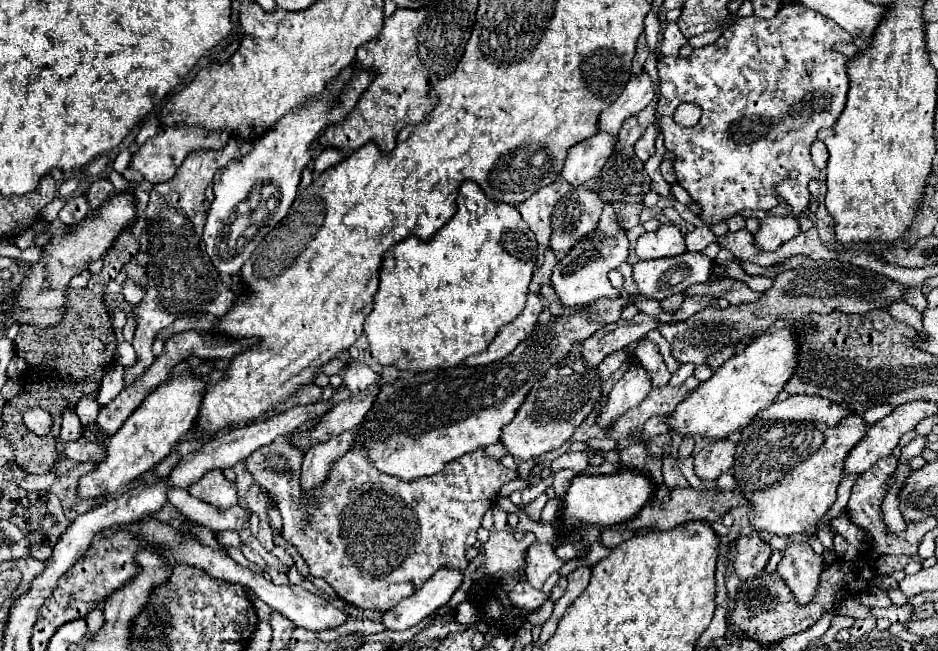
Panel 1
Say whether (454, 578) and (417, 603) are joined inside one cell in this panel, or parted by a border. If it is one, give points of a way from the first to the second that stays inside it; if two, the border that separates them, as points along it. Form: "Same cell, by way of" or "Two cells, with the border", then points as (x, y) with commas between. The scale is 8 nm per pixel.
Same cell, by way of (435, 586)

